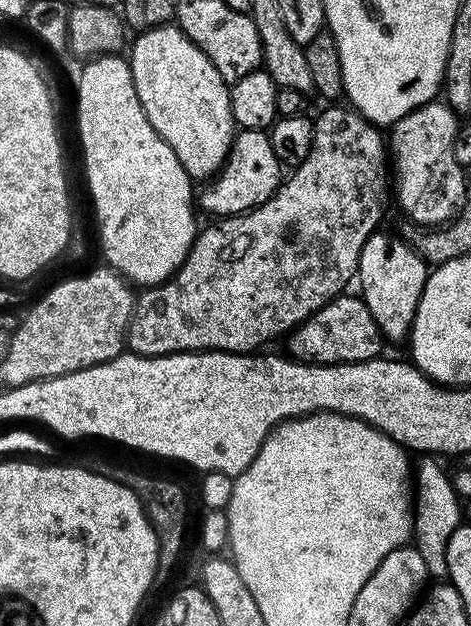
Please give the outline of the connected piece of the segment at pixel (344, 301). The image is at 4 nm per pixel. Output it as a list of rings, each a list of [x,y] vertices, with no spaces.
[[[349,292],[342,293],[327,303],[292,331],[287,341],[290,350],[288,353],[296,361],[315,363],[318,366],[366,362],[382,357],[383,354],[383,339],[379,332],[379,324],[375,324],[375,316],[371,316],[367,304],[361,297],[353,295],[352,298]]]

